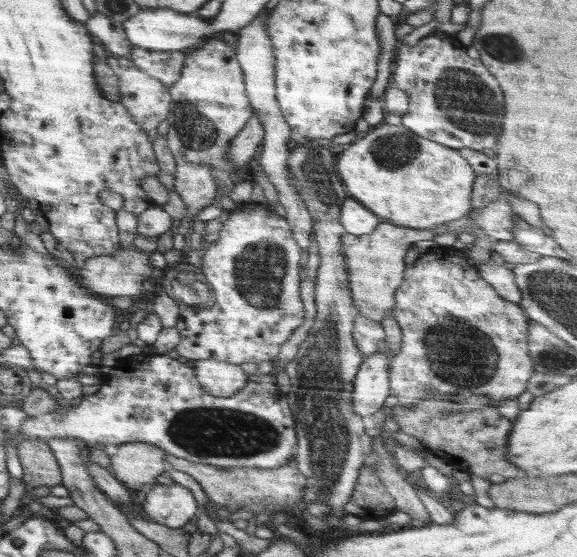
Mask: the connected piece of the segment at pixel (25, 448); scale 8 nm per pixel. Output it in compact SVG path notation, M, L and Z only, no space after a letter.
M30 439L20 442L17 455L23 467L26 491L31 491L40 485L53 487L62 483L60 465L52 449L44 441Z

